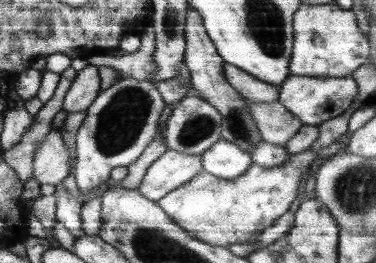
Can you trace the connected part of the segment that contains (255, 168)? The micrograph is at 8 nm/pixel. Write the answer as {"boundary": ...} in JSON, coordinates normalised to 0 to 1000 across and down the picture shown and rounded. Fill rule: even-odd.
{"boundary":[[[886,544],[848,578],[814,570],[771,589],[758,620],[699,635],[670,620],[633,677],[588,681],[556,654],[529,654],[505,692],[465,715],[418,764],[441,814],[468,840],[505,897],[553,928],[601,939],[686,897],[705,867],[795,764],[795,692],[840,601],[880,597],[904,574],[904,548]]]}

